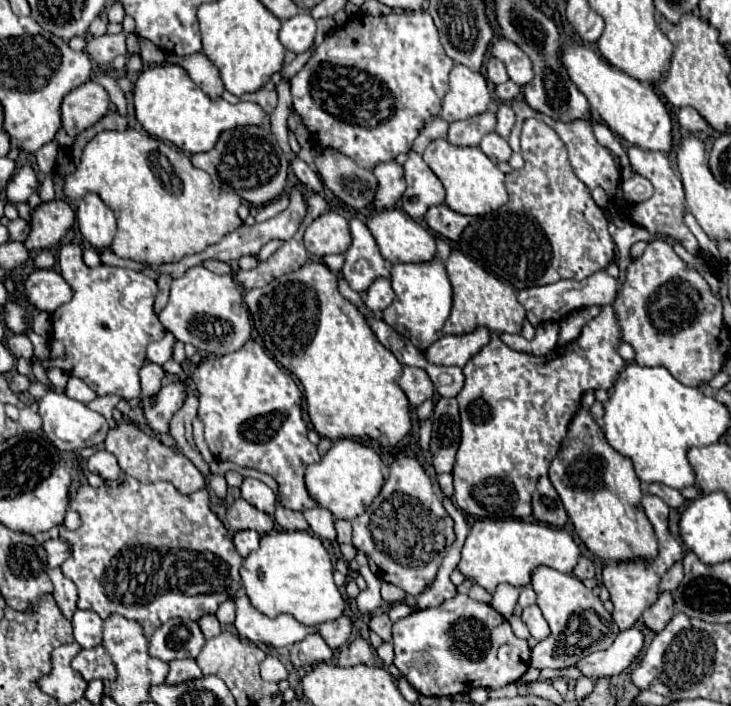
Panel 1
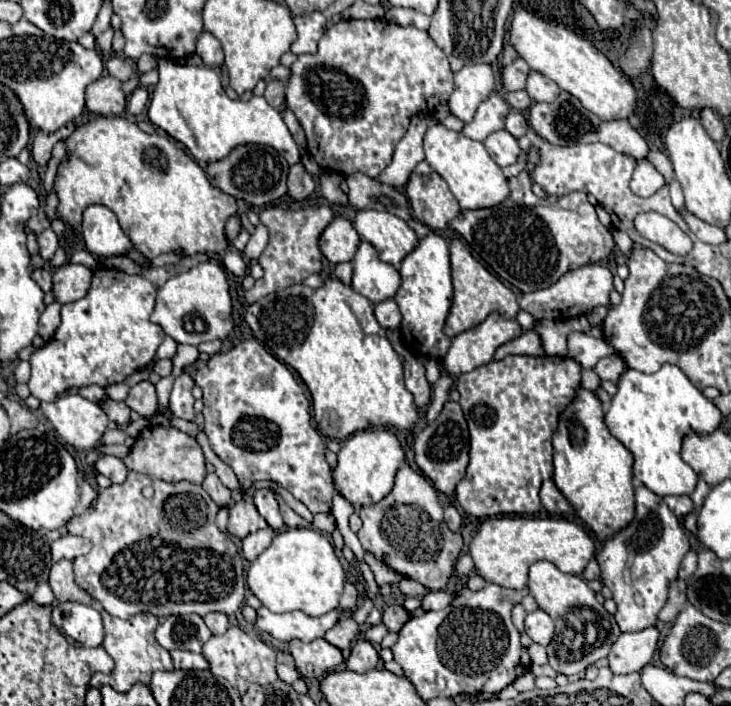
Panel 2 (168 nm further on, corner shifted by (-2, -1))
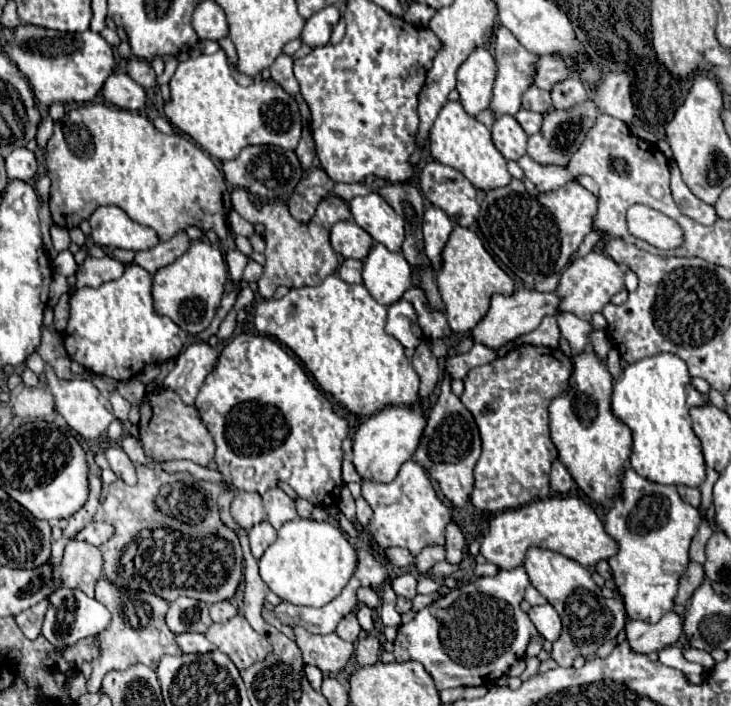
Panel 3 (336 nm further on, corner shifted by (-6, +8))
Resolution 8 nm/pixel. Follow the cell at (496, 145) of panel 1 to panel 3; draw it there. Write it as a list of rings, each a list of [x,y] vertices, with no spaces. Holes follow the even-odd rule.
[[[499,116],[491,128],[493,144],[507,160],[519,160],[527,152],[527,134],[515,116]]]

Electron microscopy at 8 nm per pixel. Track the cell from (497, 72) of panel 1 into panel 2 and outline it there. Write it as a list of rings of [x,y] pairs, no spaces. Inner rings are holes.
[[[517,57],[513,63],[501,67],[501,87],[505,91],[517,91],[525,89],[525,75],[529,71],[529,65]]]

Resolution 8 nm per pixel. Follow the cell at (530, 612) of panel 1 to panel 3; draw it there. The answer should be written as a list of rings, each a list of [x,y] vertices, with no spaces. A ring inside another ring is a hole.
[[[543,604],[543,606],[533,606],[529,612],[531,622],[535,624],[535,628],[539,630],[539,634],[549,640],[555,642],[561,634],[561,618],[555,612],[555,608],[551,604]]]

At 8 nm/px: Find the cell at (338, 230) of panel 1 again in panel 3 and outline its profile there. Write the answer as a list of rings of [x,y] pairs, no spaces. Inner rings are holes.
[[[345,220],[345,222],[337,222],[333,226],[331,246],[343,258],[365,260],[371,246],[373,246],[373,238],[361,226],[357,226],[355,222]]]

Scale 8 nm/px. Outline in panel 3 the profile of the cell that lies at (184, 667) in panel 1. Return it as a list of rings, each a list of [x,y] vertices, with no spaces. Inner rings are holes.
[[[185,632],[185,634],[177,634],[175,636],[175,640],[177,640],[177,644],[181,646],[181,650],[185,652],[185,654],[205,654],[205,652],[211,652],[211,650],[215,650],[215,644],[213,642],[209,642],[207,638],[205,638],[205,634],[199,634],[199,632]]]

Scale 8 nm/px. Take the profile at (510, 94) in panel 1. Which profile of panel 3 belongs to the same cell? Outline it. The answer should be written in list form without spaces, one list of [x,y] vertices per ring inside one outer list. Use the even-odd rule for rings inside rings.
[[[531,86],[525,94],[523,94],[523,104],[521,108],[525,110],[533,110],[533,112],[539,112],[539,114],[547,114],[549,110],[553,110],[553,104],[551,104],[551,94],[547,90],[541,90],[537,86]]]

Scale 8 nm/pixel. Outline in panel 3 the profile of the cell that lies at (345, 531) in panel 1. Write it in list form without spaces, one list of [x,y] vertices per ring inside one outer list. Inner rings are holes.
[[[357,498],[357,520],[359,520],[363,526],[367,526],[367,522],[371,520],[371,516],[373,516],[373,510],[371,510],[371,506],[365,502],[365,498]]]

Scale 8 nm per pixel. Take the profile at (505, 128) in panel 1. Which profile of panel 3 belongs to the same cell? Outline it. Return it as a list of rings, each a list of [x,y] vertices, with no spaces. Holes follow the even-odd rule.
[[[519,110],[515,114],[517,122],[521,124],[521,128],[527,132],[527,134],[535,134],[541,130],[541,124],[543,124],[543,116],[541,114],[533,114],[531,110]]]

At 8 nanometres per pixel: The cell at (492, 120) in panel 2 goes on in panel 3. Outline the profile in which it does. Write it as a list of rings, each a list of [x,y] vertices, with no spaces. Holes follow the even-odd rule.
[[[499,26],[495,32],[495,62],[497,62],[497,80],[493,86],[493,100],[491,100],[491,110],[497,116],[503,114],[517,114],[517,110],[521,108],[521,96],[523,92],[533,86],[533,76],[537,70],[537,60],[539,56],[525,50],[519,40],[505,28]]]

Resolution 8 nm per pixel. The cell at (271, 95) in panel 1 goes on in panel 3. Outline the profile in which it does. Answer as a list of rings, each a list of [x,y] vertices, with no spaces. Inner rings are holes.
[[[281,54],[273,66],[271,66],[271,80],[277,82],[279,86],[283,86],[289,94],[297,94],[299,92],[299,82],[293,76],[293,56]]]

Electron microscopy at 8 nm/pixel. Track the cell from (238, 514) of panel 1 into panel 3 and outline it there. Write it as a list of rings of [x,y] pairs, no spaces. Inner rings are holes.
[[[237,492],[231,502],[231,516],[241,528],[251,530],[257,522],[265,520],[261,496],[257,492]]]

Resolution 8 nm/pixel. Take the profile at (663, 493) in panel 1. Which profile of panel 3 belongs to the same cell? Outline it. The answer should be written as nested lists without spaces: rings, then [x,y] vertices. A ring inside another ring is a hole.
[[[679,486],[679,494],[685,502],[689,502],[693,508],[699,508],[701,504],[701,494],[699,488],[689,488],[689,486]]]

